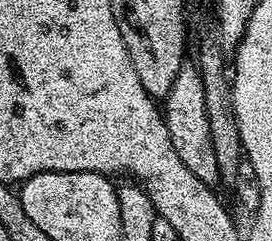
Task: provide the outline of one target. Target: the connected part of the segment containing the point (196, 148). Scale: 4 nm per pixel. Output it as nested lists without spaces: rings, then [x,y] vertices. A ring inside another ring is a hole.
[[[185,66],[173,82],[165,105],[162,107],[164,120],[169,126],[169,138],[173,138],[173,147],[177,150],[181,162],[201,178],[201,182],[215,186],[220,183],[217,157],[213,154],[213,138],[209,138],[209,114],[205,106],[205,86],[201,82],[198,67]]]

